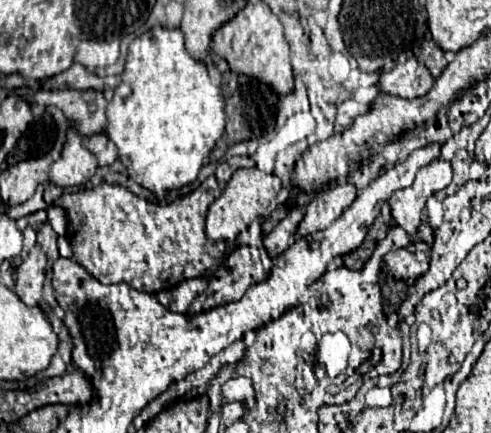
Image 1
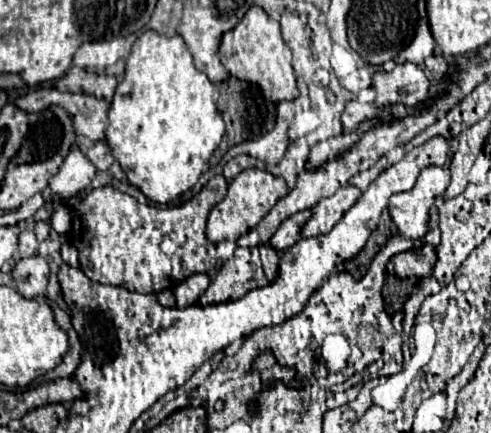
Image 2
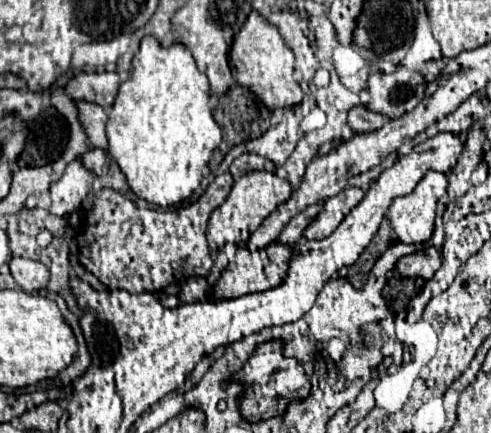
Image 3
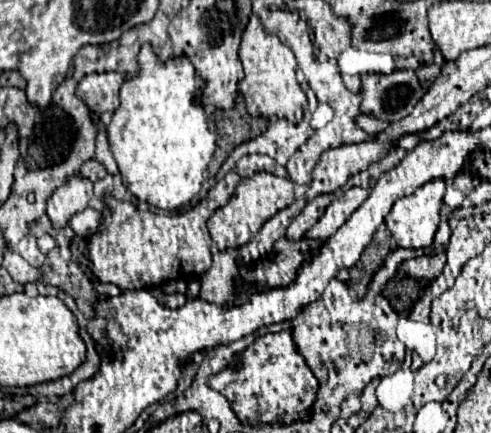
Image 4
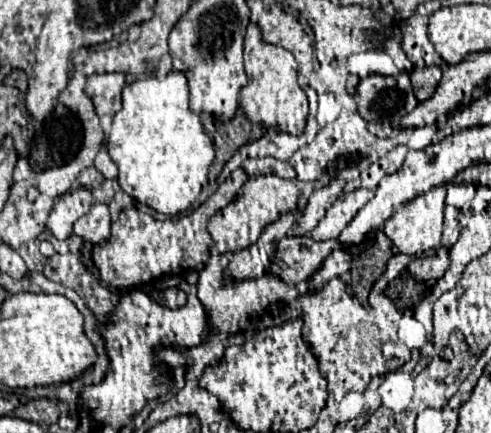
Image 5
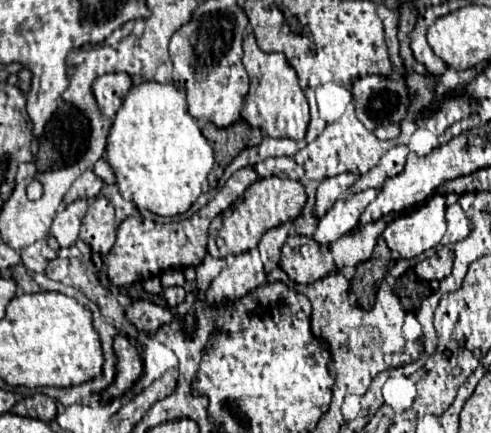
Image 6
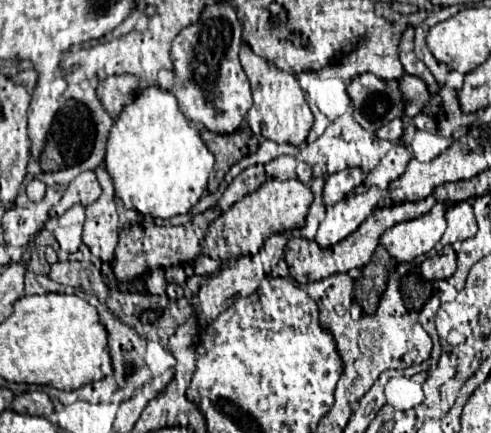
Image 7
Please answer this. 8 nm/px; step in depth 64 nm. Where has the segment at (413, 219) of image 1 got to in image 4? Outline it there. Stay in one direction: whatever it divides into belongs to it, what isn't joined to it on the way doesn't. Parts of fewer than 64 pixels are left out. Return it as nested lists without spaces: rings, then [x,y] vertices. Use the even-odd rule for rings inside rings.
[[[432,180],[426,186],[418,188],[412,196],[400,198],[394,208],[390,210],[390,214],[386,216],[386,226],[394,238],[394,242],[400,248],[428,248],[434,242],[434,236],[438,232],[438,224],[440,224],[440,208],[442,208],[442,196],[444,196],[444,180]]]

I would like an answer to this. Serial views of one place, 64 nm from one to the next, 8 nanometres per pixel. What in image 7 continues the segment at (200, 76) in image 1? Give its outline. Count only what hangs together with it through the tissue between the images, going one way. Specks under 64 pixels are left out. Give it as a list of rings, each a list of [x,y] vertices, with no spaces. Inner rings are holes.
[[[152,86],[142,90],[116,118],[108,136],[104,164],[116,196],[128,210],[152,218],[172,218],[188,214],[206,192],[214,154],[204,146],[198,130],[182,116],[174,94]]]

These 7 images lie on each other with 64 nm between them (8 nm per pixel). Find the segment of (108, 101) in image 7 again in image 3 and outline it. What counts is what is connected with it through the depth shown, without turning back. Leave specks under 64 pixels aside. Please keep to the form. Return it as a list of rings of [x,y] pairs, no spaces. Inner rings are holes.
[[[80,72],[66,84],[66,92],[74,100],[100,104],[102,108],[110,108],[114,104],[118,88],[120,88],[120,76],[116,72],[102,72],[102,74]]]

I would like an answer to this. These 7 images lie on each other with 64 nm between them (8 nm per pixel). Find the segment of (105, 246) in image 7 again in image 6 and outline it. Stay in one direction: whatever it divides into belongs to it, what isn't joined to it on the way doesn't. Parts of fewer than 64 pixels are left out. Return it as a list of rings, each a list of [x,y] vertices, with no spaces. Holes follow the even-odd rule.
[[[100,158],[96,162],[94,172],[96,172],[96,176],[100,176],[104,180],[104,184],[114,184],[114,174],[112,174],[112,170],[110,170],[110,166],[108,166],[108,162],[104,158]],[[108,198],[92,200],[88,212],[82,220],[80,238],[92,248],[96,254],[108,254],[116,242],[116,220],[114,220],[114,206]]]

